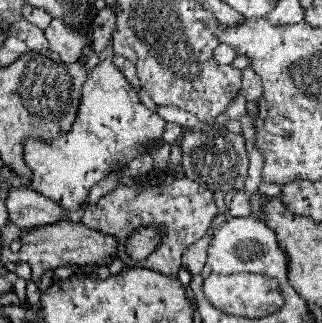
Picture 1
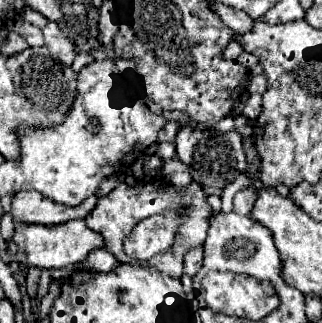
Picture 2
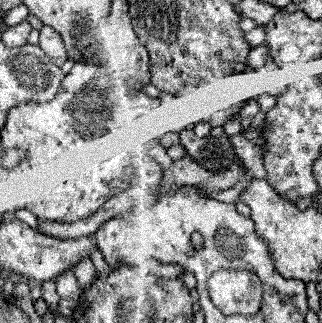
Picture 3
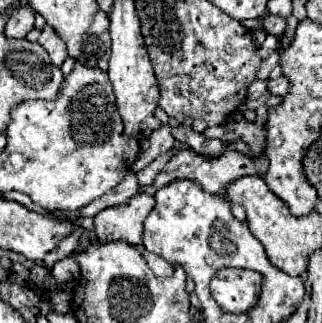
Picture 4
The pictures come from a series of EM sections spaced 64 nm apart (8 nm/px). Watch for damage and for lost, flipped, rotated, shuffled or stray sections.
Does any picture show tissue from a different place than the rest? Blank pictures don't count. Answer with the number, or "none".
none

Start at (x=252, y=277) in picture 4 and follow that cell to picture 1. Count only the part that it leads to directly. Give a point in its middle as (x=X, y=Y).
(x=252, y=296)

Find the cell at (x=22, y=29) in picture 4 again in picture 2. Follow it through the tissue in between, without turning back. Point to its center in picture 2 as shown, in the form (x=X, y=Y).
(x=15, y=43)

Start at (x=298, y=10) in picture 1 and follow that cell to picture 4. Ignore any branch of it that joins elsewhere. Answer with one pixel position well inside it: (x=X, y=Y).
(x=282, y=6)

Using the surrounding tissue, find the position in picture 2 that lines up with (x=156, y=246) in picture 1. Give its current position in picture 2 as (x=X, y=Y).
(x=156, y=246)

